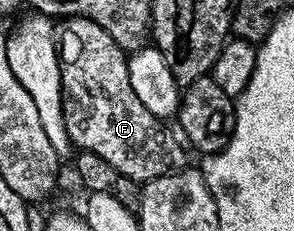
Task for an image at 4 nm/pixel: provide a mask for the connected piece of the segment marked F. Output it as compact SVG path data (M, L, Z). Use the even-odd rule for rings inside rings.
M85 16L61 19L55 29L55 43L61 64L65 130L77 149L106 158L114 170L137 182L185 167L185 145L179 139L176 141L163 128L165 125L139 102L130 86L124 50L96 22Z

